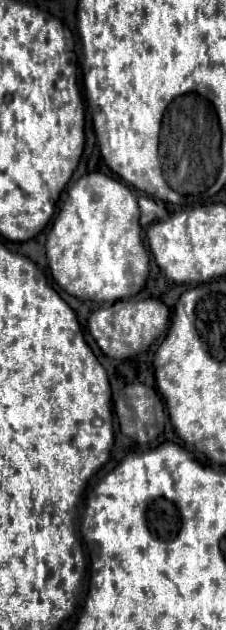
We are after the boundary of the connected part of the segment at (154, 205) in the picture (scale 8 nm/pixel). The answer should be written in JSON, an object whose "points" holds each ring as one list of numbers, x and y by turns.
{"points":[[142,194,137,201,140,210,139,223,142,227,147,227,149,223,167,214,166,206,161,200,151,199,150,196]]}

